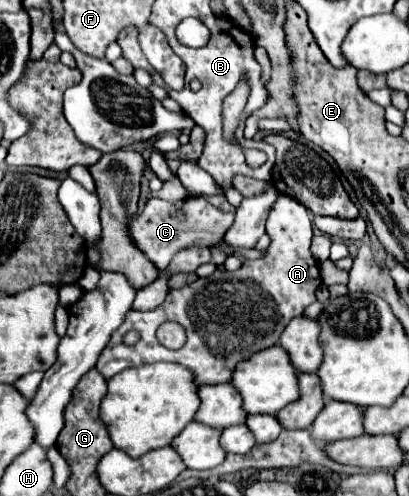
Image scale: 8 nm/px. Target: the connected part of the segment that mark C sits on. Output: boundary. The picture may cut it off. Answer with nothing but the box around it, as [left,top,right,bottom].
[128,199,234,271]

